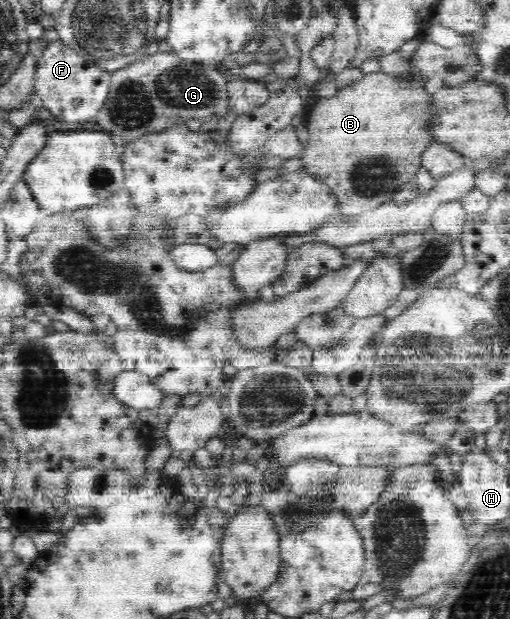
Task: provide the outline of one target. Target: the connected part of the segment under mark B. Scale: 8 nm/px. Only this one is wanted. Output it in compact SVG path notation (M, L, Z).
M379 69L345 85L334 97L316 102L310 111L305 125L308 143L306 151L300 156L303 168L334 189L334 195L341 201L341 213L360 215L374 211L383 203L392 201L404 183L415 179L422 167L422 156L436 141L432 125L439 107L436 106L436 97L426 90L426 81L428 75L417 70L396 74L384 73Z

